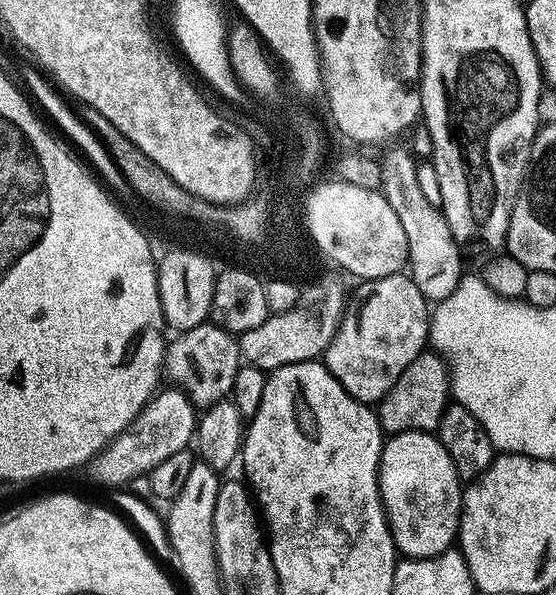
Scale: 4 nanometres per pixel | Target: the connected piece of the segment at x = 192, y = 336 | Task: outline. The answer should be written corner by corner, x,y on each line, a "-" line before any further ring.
212,322
182,331
178,336
181,337
168,345
165,354
168,379
170,376
174,385
185,389
194,405
208,406
226,399
232,393
235,376
243,363
238,337

